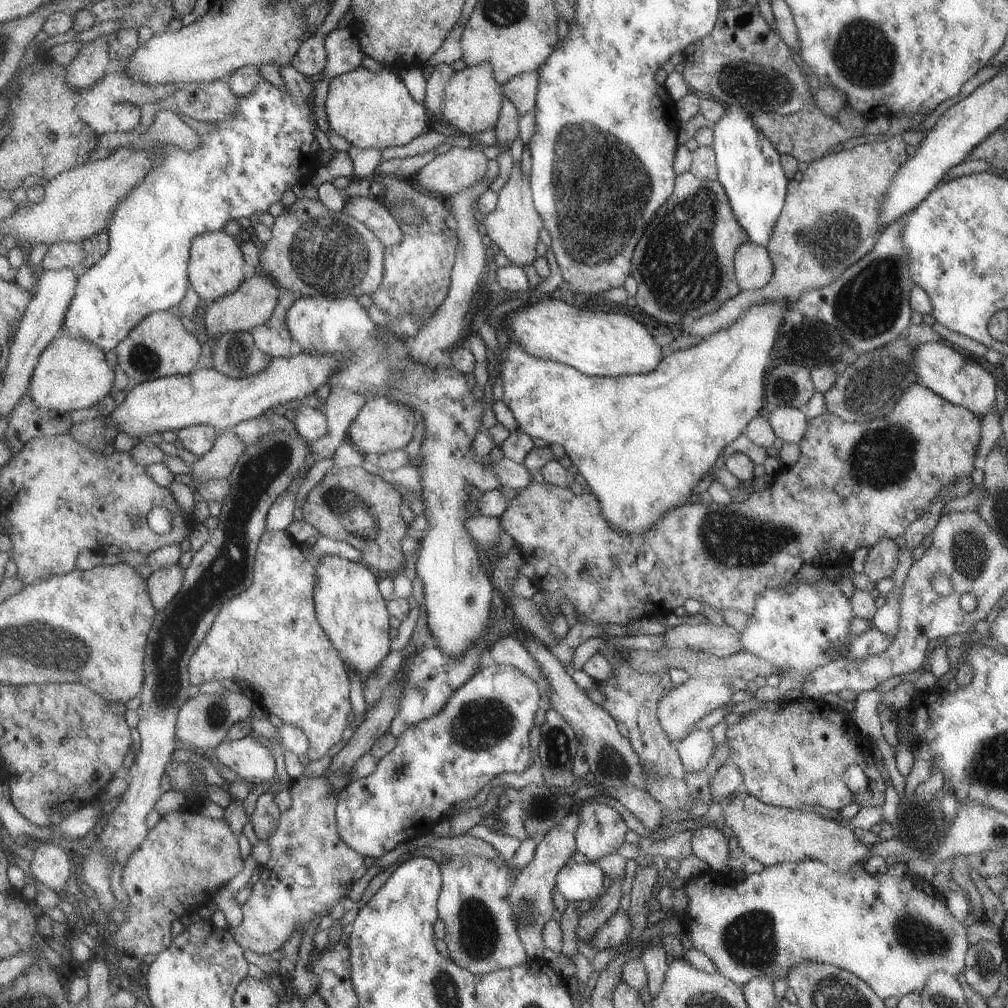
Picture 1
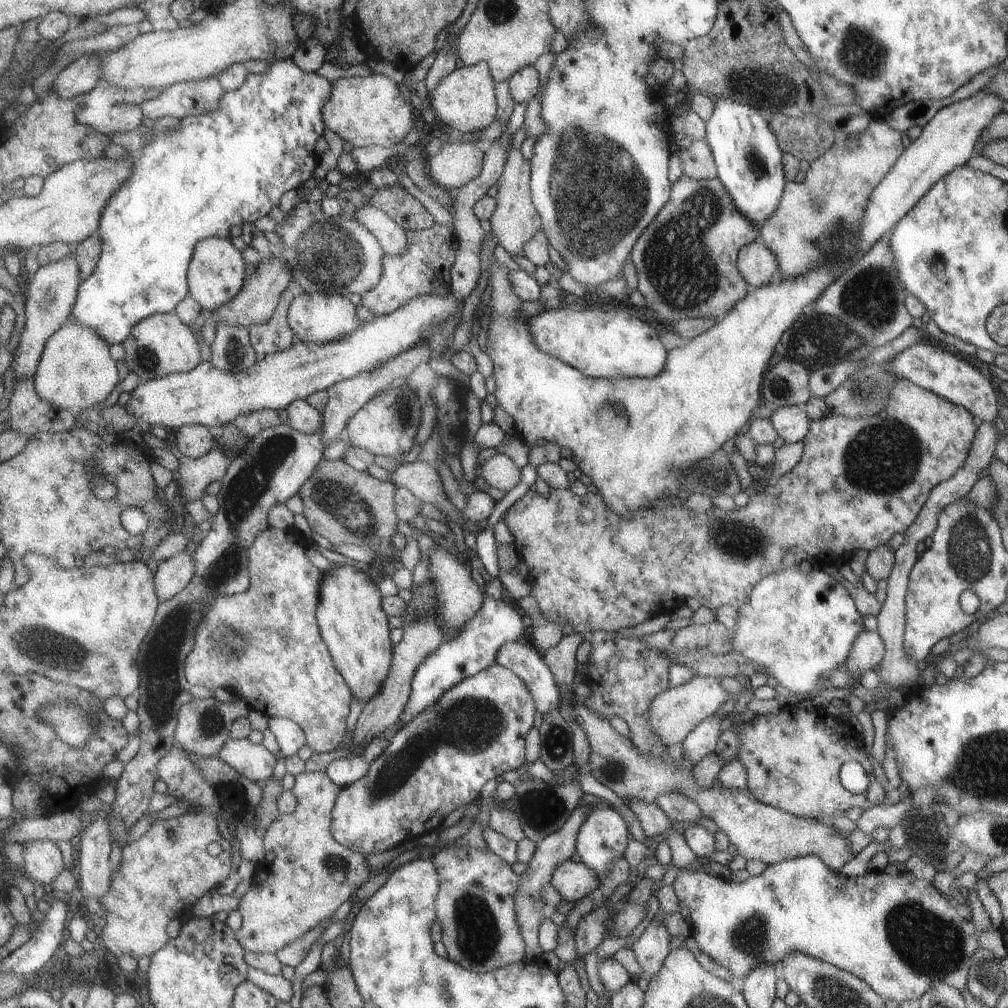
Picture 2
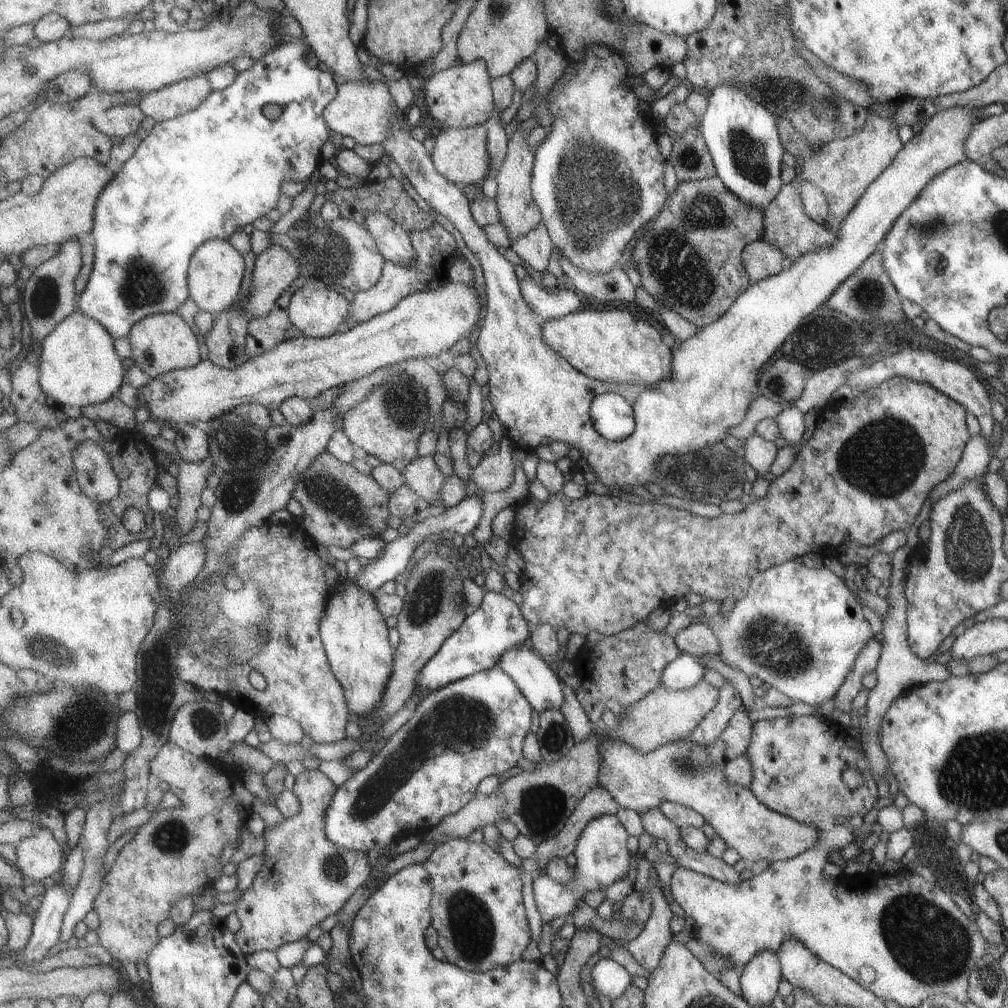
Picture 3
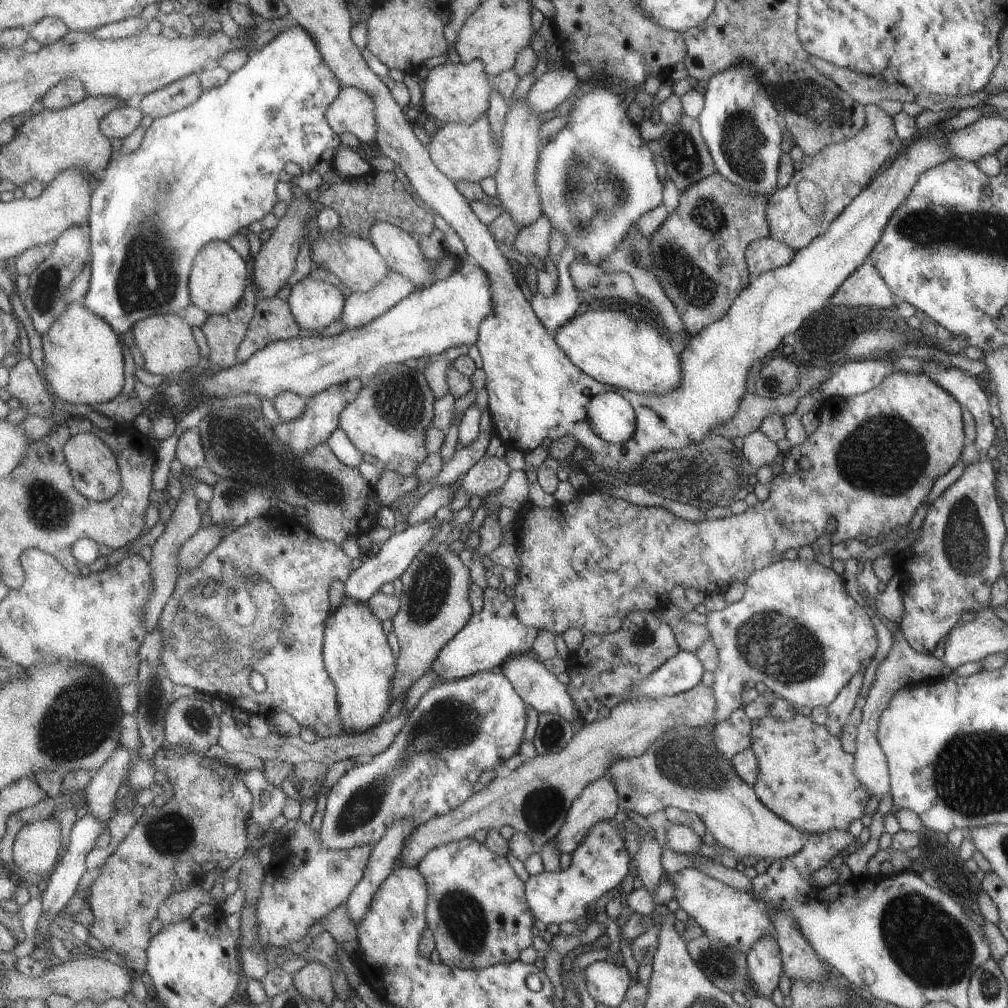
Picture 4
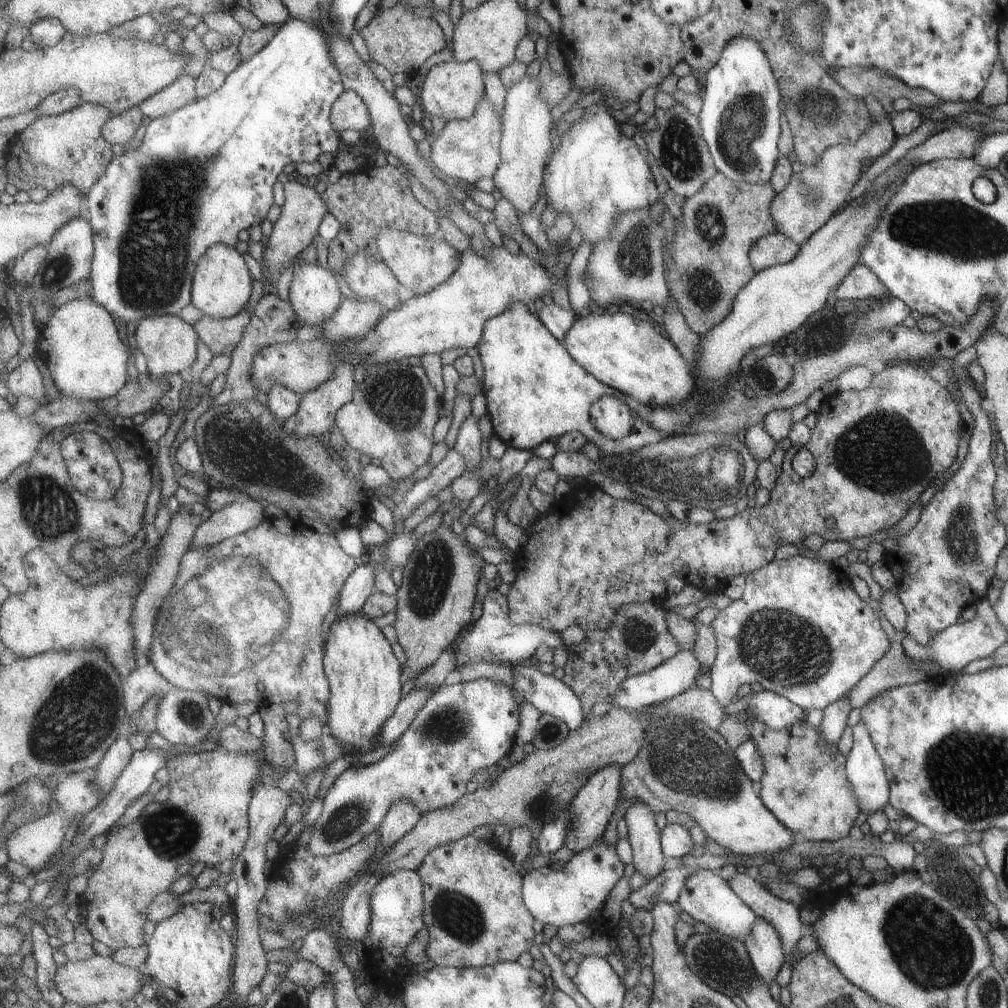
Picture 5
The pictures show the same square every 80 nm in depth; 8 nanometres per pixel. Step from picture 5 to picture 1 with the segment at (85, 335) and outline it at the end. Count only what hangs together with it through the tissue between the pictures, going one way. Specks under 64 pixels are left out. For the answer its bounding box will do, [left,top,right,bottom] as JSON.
[29,333,115,415]

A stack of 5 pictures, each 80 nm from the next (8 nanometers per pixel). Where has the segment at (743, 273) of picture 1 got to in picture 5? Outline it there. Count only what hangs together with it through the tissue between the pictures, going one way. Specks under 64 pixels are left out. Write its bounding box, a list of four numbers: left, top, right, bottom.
[749,233,800,272]

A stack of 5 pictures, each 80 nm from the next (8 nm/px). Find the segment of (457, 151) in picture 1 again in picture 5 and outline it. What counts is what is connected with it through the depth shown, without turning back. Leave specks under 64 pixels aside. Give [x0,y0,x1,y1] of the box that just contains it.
[430,98,502,185]

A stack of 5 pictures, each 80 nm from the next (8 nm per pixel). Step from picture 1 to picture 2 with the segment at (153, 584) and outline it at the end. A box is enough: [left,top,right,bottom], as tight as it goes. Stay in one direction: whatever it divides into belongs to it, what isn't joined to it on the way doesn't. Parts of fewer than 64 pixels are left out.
[154,551,196,602]

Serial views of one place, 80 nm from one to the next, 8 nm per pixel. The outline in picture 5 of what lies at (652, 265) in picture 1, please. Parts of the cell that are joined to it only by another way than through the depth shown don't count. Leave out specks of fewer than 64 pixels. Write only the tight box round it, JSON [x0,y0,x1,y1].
[662,171,776,337]

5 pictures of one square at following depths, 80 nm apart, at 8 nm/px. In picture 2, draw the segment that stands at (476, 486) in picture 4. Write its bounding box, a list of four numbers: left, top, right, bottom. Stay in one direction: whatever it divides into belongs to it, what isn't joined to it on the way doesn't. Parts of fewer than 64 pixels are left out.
[478,452,520,491]

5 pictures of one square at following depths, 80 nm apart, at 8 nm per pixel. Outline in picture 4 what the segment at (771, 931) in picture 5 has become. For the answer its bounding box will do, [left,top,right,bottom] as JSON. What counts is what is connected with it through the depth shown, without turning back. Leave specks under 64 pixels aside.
[746,936,781,998]

